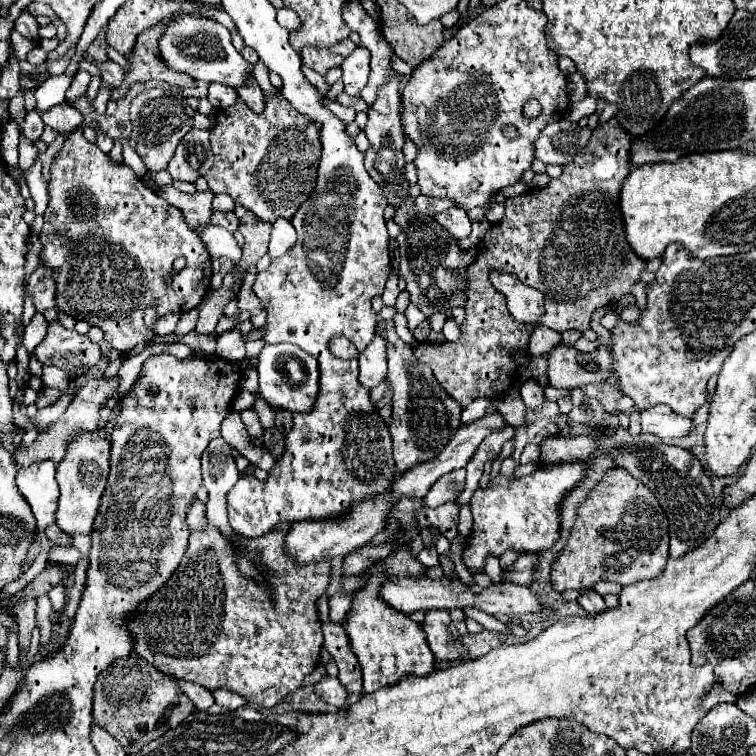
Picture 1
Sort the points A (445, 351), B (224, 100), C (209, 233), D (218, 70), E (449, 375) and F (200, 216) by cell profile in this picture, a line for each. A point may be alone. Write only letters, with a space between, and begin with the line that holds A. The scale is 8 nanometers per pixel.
A E
B
C
D
F

